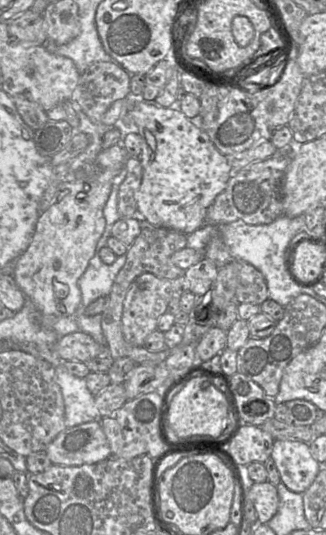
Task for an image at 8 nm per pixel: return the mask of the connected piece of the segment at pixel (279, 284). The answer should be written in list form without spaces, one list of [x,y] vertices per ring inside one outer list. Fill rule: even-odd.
[[[282,215],[270,224],[260,225],[242,221],[219,225],[204,224],[187,235],[187,247],[203,252],[210,238],[219,234],[235,260],[246,262],[262,273],[268,287],[269,299],[285,307],[297,296],[305,294],[305,287],[297,286],[288,276],[283,258],[286,246],[303,232],[305,232],[304,215],[297,217]]]

